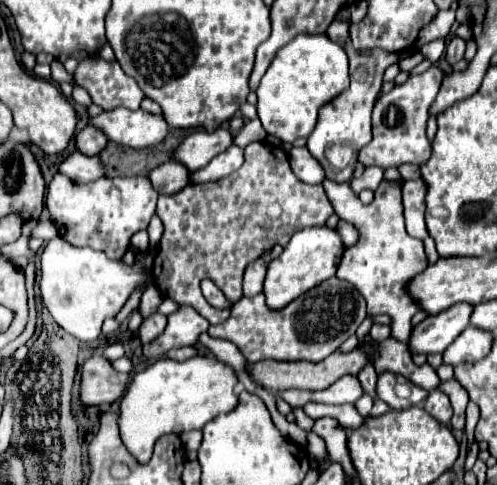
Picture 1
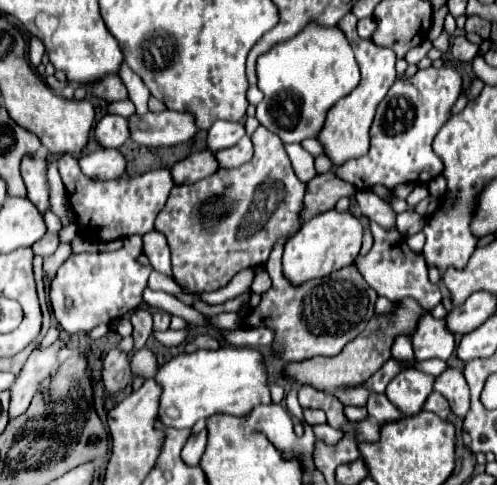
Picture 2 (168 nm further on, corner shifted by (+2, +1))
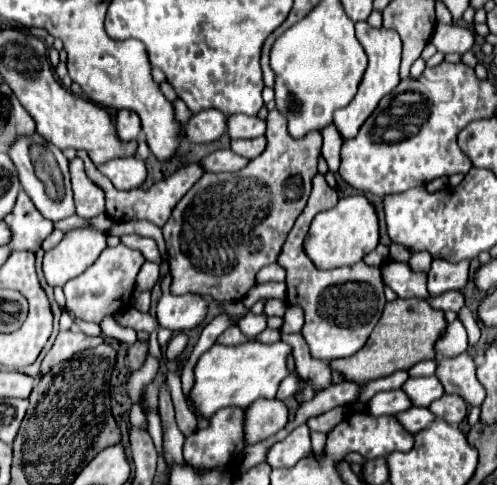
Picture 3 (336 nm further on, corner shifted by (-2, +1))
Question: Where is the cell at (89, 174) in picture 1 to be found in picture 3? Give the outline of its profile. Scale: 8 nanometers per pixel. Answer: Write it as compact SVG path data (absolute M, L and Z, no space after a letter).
M136 156L120 158L120 160L110 160L108 164L102 164L98 168L120 190L140 188L144 184L144 180L146 180L146 166Z

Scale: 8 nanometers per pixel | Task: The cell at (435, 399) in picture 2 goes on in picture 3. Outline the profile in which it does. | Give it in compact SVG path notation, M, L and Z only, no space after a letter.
M444 394L440 400L430 404L430 410L444 422L458 426L468 414L468 404L458 394Z

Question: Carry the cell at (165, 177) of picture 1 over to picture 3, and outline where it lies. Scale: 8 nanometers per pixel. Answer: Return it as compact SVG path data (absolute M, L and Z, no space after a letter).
M216 150L210 156L206 156L200 164L206 172L236 172L242 170L250 160L244 156L234 154L232 150Z

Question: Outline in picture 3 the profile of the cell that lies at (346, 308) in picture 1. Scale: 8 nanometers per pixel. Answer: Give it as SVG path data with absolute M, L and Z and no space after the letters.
M316 174L310 200L304 212L298 216L292 232L288 234L288 244L284 244L284 252L280 254L278 260L286 268L286 286L288 286L286 302L300 304L306 310L302 336L306 338L312 356L320 360L348 358L354 352L358 352L366 344L374 326L378 324L386 304L384 284L378 268L358 262L334 270L320 270L304 252L304 238L308 234L310 222L318 212L332 208L336 202L338 202L336 190L328 186L322 174Z

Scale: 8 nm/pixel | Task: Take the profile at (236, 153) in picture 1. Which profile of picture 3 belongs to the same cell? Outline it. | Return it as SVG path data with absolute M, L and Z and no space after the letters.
M266 136L260 138L244 138L244 140L232 140L232 150L240 152L240 156L248 156L250 160L260 156L266 148Z

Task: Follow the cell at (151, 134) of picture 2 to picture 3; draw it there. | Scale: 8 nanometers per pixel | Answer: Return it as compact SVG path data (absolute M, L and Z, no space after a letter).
M204 110L194 114L186 128L186 138L192 142L214 142L228 130L228 116L220 110Z

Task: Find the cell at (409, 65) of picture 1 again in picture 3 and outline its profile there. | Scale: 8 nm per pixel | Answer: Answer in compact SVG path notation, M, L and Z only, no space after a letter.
M438 24L430 42L438 48L438 52L464 54L474 46L474 30L460 24Z

